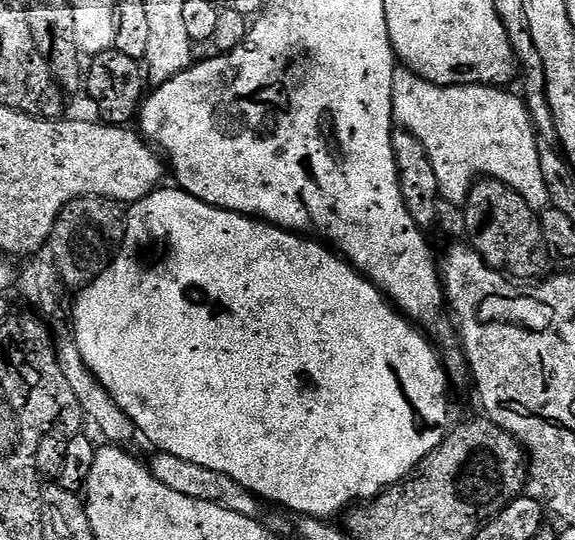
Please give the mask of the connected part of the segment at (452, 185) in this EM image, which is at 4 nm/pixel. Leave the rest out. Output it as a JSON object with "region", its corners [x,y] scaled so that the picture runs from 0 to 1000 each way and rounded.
{"region":[[[701,122],[685,137],[685,174],[682,176],[682,219],[701,243],[713,244],[734,263],[748,302],[762,330],[767,365],[784,378],[805,380],[814,370],[821,343],[837,330],[854,330],[887,344],[929,387],[955,383],[950,335],[937,298],[941,261],[934,237],[925,228],[917,196],[903,176],[854,156],[798,156],[767,163],[736,148],[725,133]]]}

